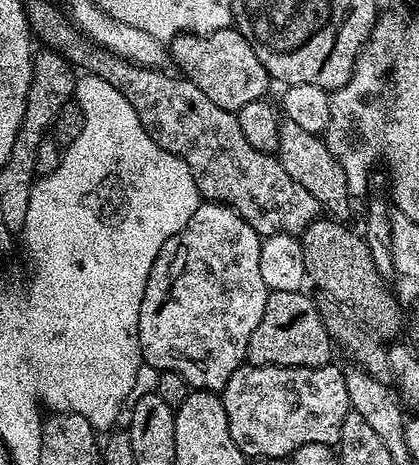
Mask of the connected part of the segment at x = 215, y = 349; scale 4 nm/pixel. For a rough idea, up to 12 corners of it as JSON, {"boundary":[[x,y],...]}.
{"boundary":[[201,202],[158,253],[140,358],[223,392],[270,294],[262,236]]}

